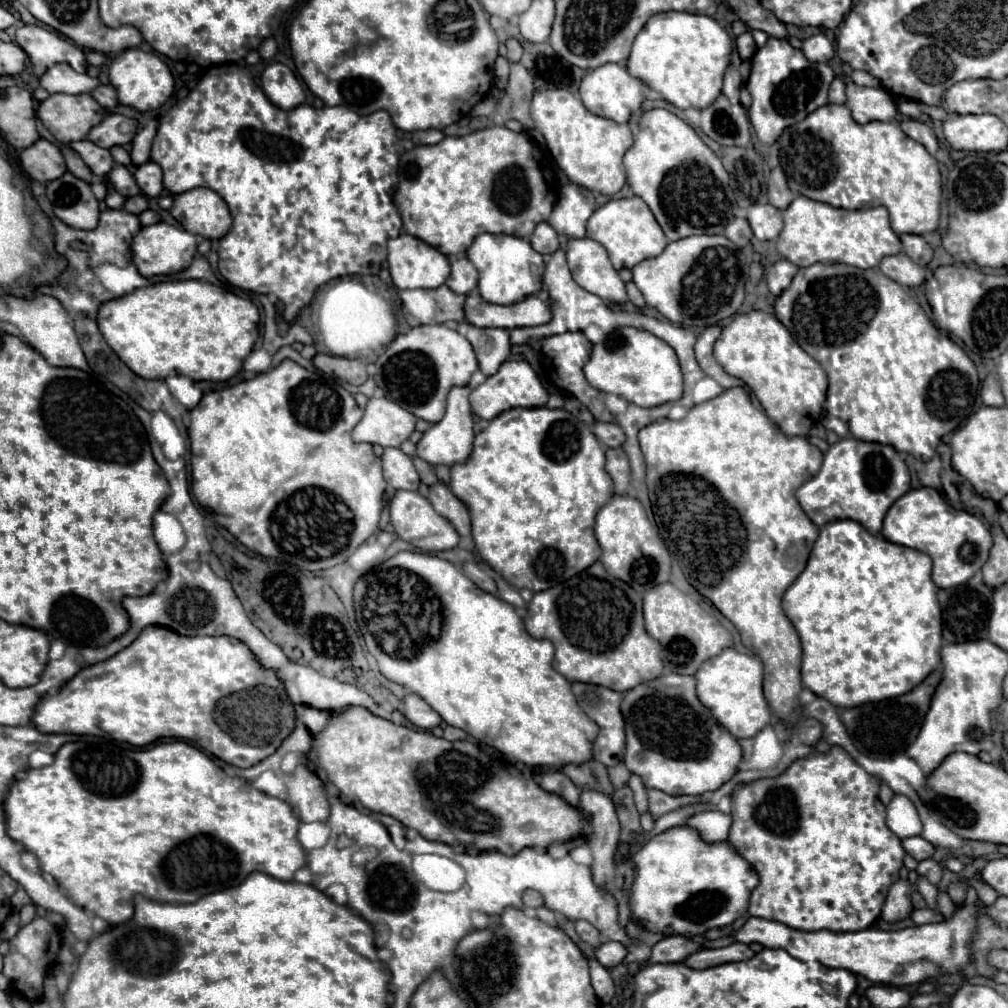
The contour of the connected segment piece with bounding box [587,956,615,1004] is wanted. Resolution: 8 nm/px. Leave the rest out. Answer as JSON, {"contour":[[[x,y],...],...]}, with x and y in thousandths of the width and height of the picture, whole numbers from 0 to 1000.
{"contour":[[[582,948],[582,952],[584,952],[586,976],[588,976],[588,980],[590,980],[590,986],[594,988],[594,992],[596,992],[598,996],[604,996],[604,992],[606,992],[608,986],[610,986],[610,976],[608,976],[604,964],[602,964],[592,952],[588,952],[588,950],[584,950],[584,948]]]}

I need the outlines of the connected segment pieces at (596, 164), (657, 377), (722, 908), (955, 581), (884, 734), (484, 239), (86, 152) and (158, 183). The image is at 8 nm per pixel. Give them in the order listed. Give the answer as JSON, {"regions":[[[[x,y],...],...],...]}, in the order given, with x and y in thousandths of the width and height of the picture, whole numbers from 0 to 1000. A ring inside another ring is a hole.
{"regions":[[[[564,89],[533,91],[527,101],[527,117],[531,119],[531,127],[539,131],[547,155],[566,181],[596,192],[610,192],[620,185],[618,153],[628,141],[622,123],[586,113]]],[[[624,323],[612,325],[598,339],[588,341],[586,357],[580,361],[578,369],[588,385],[618,393],[636,405],[668,399],[678,391],[678,371],[670,347],[646,329]]],[[[682,819],[664,821],[658,827],[642,833],[636,843],[626,851],[630,873],[624,881],[626,911],[644,925],[656,925],[660,929],[697,929],[705,921],[717,921],[741,907],[743,889],[753,877],[753,869],[741,853],[737,853],[721,835],[701,837]]],[[[910,484],[896,490],[880,508],[874,530],[888,540],[914,546],[924,552],[924,573],[930,583],[947,583],[957,579],[979,558],[983,546],[983,528],[977,520],[957,508],[947,506],[928,484]]],[[[928,665],[912,681],[908,681],[908,685],[904,685],[900,688],[894,688],[890,692],[882,692],[876,696],[866,696],[866,698],[856,698],[850,702],[836,704],[832,708],[832,712],[838,718],[848,742],[862,752],[886,752],[890,748],[898,748],[914,724],[916,712],[922,704],[924,688],[928,687],[932,673],[934,673],[934,667]]],[[[475,232],[469,242],[463,246],[463,256],[469,260],[469,264],[475,270],[475,292],[489,302],[511,302],[531,290],[537,288],[537,272],[541,268],[539,254],[529,248],[525,238],[513,236],[513,234],[503,234],[503,232]]],[[[88,139],[70,141],[70,143],[66,143],[66,145],[68,145],[70,149],[74,149],[74,151],[82,157],[82,161],[92,169],[92,173],[98,175],[98,177],[102,177],[104,173],[108,173],[110,167],[114,165],[108,149],[106,149],[106,147],[100,147],[100,145],[94,145],[94,143],[88,141]]],[[[144,161],[142,165],[136,165],[136,171],[132,173],[132,177],[136,179],[138,187],[142,188],[142,192],[146,196],[158,194],[162,190],[162,171],[158,169],[158,165],[154,161]]]]}

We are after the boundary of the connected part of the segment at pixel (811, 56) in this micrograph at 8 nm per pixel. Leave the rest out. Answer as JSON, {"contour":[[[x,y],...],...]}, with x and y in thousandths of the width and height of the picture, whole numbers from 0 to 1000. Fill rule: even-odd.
{"contour":[[[809,34],[809,36],[803,36],[801,40],[797,40],[795,50],[803,62],[820,62],[828,54],[826,44],[816,34]]]}

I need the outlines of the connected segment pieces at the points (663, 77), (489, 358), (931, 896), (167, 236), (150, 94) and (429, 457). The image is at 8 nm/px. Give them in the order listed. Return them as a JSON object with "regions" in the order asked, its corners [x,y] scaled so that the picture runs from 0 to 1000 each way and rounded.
{"regions":[[[[656,12],[646,16],[632,34],[622,60],[622,71],[672,107],[701,107],[715,93],[717,71],[723,62],[725,38],[705,16]]],[[[467,321],[461,323],[459,333],[467,339],[475,365],[481,373],[489,373],[495,363],[507,353],[505,327],[499,325],[471,325]]],[[[912,871],[912,875],[910,875],[910,883],[912,883],[912,885],[914,885],[914,889],[918,891],[920,901],[930,903],[930,887],[932,887],[930,879],[926,879],[926,877],[924,877],[924,875],[920,875],[918,871]]],[[[156,220],[156,222],[140,226],[140,230],[132,236],[132,242],[130,242],[132,260],[138,268],[138,272],[144,276],[166,274],[166,272],[184,268],[189,262],[189,258],[193,256],[193,250],[195,250],[195,234],[186,230],[180,224],[170,224],[164,220]]],[[[130,48],[120,52],[108,65],[108,81],[116,89],[118,101],[134,107],[136,111],[156,109],[172,91],[172,75],[166,63],[152,52],[142,52],[140,48]]],[[[467,381],[463,383],[451,383],[443,393],[443,409],[441,413],[430,421],[424,429],[420,429],[420,435],[414,440],[414,452],[420,454],[426,460],[453,460],[461,458],[467,450],[467,438],[469,438],[469,409],[463,399],[467,389]]]]}

